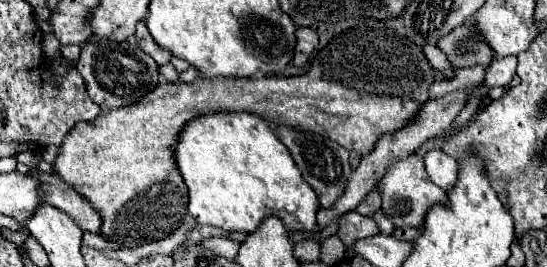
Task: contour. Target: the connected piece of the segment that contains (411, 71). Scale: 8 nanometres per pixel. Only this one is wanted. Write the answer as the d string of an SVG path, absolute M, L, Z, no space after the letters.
M382 22L374 26L356 26L340 36L336 36L326 48L322 48L306 74L278 78L196 78L194 82L164 82L158 84L144 100L132 106L124 106L112 112L102 112L96 120L80 122L64 138L60 146L58 160L54 162L56 174L72 184L92 206L102 214L100 234L124 248L140 246L166 238L184 224L188 214L188 188L178 172L174 160L174 144L182 128L202 116L212 112L244 110L260 116L272 124L284 124L292 130L312 130L332 142L338 142L346 150L356 150L358 154L368 154L376 146L376 140L386 132L398 132L410 124L418 108L430 100L430 86L436 82L432 76L432 66L426 60L422 48L410 42L398 28L388 28Z

